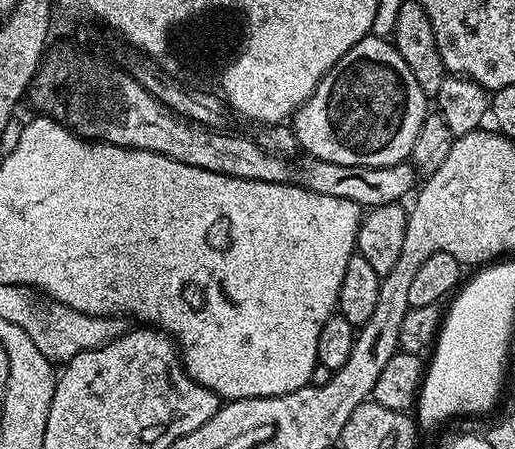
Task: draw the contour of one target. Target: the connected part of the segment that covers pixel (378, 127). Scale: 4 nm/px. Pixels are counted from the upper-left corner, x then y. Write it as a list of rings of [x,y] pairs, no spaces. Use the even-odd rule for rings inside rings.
[[[370,36],[359,40],[319,80],[315,92],[303,103],[291,119],[291,129],[297,135],[298,147],[306,155],[327,160],[331,164],[348,166],[394,166],[406,161],[413,153],[419,128],[427,113],[423,88],[407,68],[407,60],[399,56],[389,38]]]

